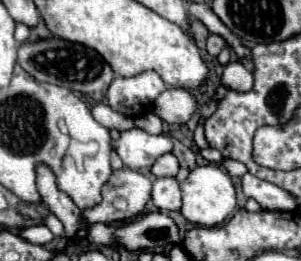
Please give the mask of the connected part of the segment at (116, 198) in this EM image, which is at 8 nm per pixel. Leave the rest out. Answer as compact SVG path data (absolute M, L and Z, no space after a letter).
M130 168L114 170L102 186L102 202L90 210L84 210L84 220L94 224L134 218L144 212L150 192L152 182L144 174Z

